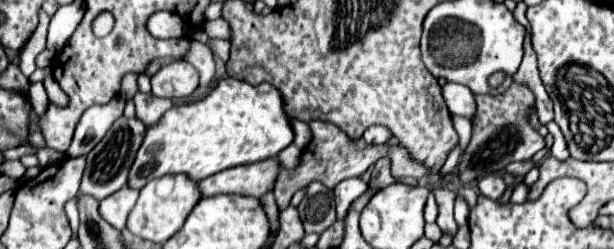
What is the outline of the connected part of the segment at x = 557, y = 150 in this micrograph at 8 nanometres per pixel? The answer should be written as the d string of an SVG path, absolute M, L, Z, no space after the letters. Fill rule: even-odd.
M555 121L547 123L547 129L549 129L549 133L551 133L553 139L555 139L555 143L553 143L553 147L551 147L551 155L557 157L557 159L567 159L567 157L569 157L569 149L567 149L567 141L565 141L561 129L555 125Z

